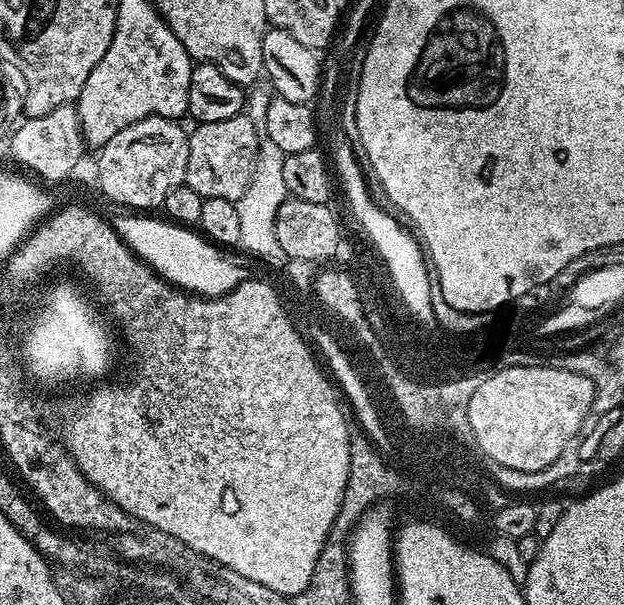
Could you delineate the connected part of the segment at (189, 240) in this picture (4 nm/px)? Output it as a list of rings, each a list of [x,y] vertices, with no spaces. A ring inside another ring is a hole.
[[[148,214],[126,215],[130,216],[113,218],[115,232],[136,256],[181,291],[205,298],[224,296],[242,281],[251,279],[252,272],[238,266],[231,257],[224,255],[220,262],[221,249],[197,231],[162,218],[150,218]]]

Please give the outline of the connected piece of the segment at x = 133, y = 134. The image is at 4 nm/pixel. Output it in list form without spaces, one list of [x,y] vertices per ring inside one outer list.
[[[161,116],[144,118],[124,130],[120,130],[98,150],[96,162],[96,178],[103,194],[110,200],[128,206],[130,210],[146,212],[161,207],[166,194],[182,184],[185,178],[186,160],[189,157],[187,131],[180,128],[177,121],[164,119]]]

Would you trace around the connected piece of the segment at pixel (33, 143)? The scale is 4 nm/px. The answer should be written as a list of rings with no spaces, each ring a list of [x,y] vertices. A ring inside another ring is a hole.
[[[71,104],[58,106],[58,110],[50,110],[50,114],[30,116],[25,124],[15,125],[16,133],[12,136],[12,156],[20,164],[25,164],[29,173],[35,174],[41,181],[64,182],[77,166],[84,151],[83,136],[75,107]]]

